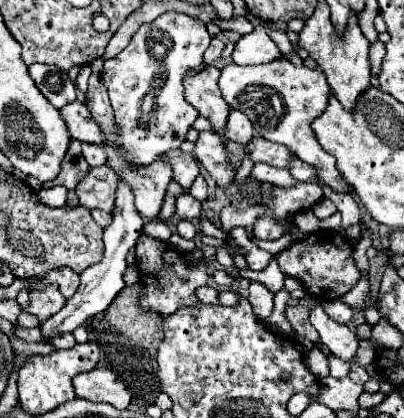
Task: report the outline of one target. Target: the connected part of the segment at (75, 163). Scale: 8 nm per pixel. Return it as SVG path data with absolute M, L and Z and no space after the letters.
M71 141L71 147L63 159L63 167L61 167L61 175L53 181L47 181L43 187L45 189L51 189L51 187L57 187L57 185L63 185L67 187L69 191L73 191L77 187L77 183L89 173L89 165L87 161L83 159L81 155L81 143L75 143Z

